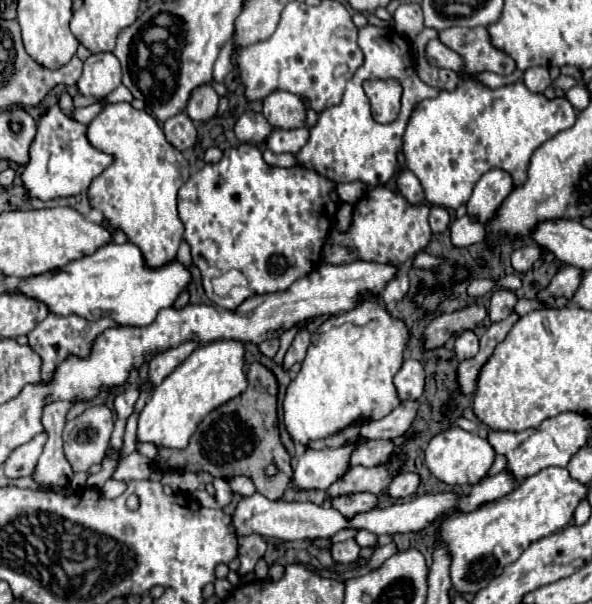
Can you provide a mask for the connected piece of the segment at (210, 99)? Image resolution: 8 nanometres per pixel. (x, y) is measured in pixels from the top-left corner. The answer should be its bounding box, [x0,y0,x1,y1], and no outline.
[185,84,219,122]

